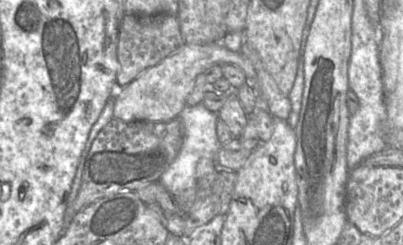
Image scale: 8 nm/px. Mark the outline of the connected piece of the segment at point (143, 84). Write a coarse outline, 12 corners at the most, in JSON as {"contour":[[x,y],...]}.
{"contour":[[221,42],[184,43],[115,93],[114,117],[178,117],[196,77],[233,64],[258,92],[254,65]]}

